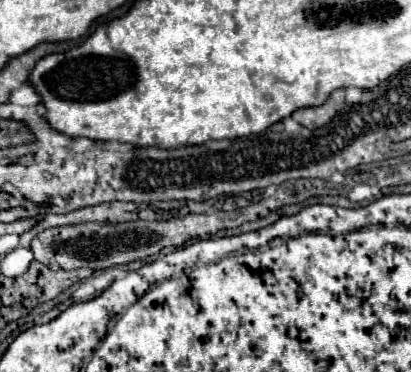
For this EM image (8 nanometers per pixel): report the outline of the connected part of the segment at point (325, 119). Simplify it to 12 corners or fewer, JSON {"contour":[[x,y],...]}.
{"contour":[[334,90],[326,104],[296,110],[292,118],[318,130],[342,110],[344,92]]}

